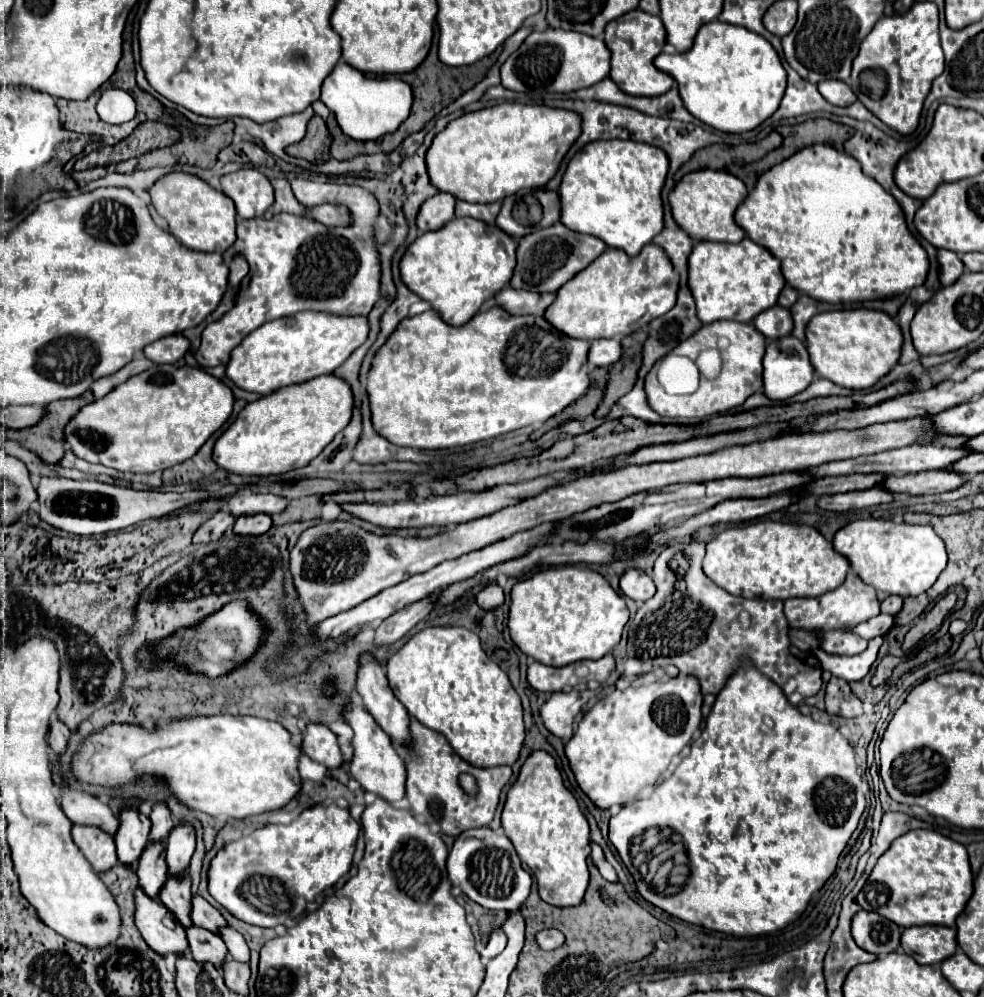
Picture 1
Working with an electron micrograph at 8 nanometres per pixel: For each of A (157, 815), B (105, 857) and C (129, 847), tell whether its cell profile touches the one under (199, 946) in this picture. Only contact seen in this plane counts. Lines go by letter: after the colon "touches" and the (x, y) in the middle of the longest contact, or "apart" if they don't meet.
A: apart
B: apart
C: apart

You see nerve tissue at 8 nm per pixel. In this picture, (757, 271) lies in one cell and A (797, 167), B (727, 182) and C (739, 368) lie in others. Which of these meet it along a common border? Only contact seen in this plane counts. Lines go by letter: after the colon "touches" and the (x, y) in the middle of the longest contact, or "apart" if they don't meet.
A: touches (775, 257)
B: touches (719, 241)
C: touches (728, 319)

